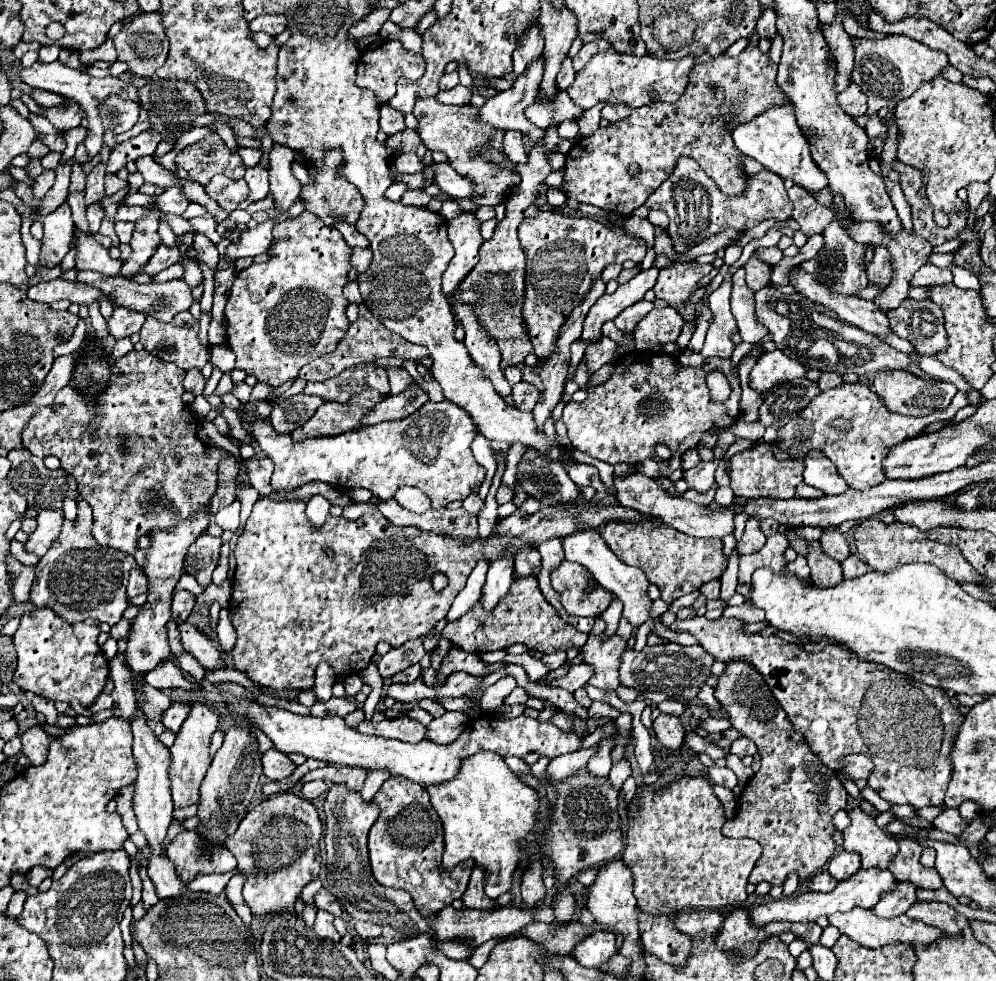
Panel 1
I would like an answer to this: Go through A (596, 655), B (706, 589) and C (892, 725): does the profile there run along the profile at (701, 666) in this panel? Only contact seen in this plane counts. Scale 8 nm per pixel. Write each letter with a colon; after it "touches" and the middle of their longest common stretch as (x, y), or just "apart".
A: touches (617, 665)
B: apart
C: touches (706, 650)

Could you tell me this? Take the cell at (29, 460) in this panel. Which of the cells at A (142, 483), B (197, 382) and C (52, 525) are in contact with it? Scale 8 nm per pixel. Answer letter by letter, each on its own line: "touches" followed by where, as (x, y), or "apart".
A: touches (73, 478)
B: apart
C: touches (50, 508)

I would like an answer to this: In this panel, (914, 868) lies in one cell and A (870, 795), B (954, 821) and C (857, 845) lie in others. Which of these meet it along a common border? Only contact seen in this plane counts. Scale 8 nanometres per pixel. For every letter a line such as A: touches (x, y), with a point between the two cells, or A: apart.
A: apart
B: apart
C: touches (895, 855)

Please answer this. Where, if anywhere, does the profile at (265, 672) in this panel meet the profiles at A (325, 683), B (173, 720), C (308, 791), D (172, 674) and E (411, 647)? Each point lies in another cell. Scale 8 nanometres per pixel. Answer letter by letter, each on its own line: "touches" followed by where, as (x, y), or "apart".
A: touches (316, 668)
B: apart
C: apart
D: apart
E: touches (406, 641)

